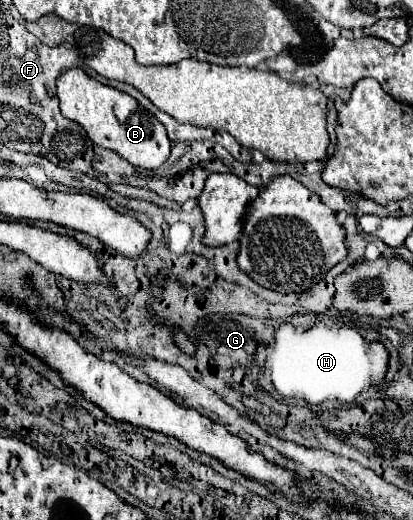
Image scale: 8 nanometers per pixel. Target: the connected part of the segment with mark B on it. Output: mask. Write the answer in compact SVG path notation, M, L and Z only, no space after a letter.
M70 67L56 79L56 95L62 115L80 123L96 145L112 149L132 165L144 169L158 169L168 159L170 139L164 125L128 93L98 83L80 67Z

